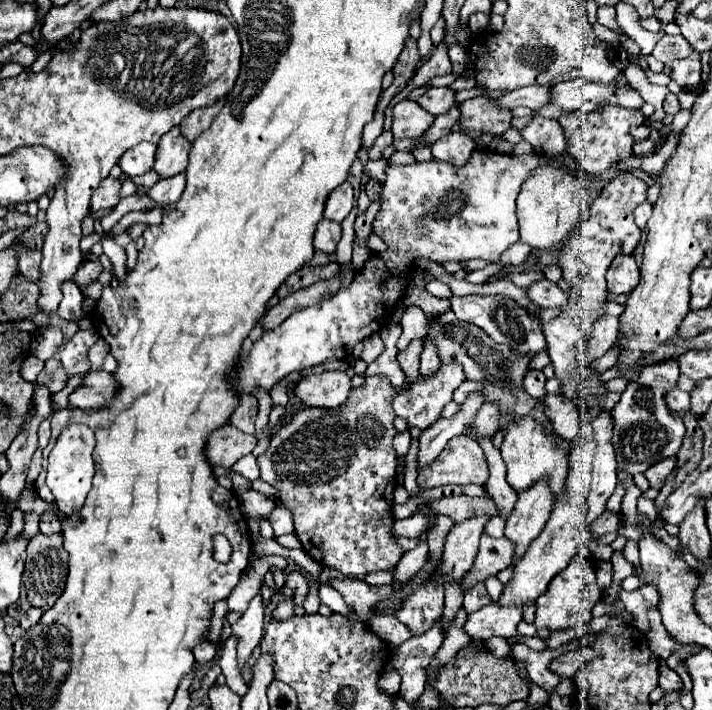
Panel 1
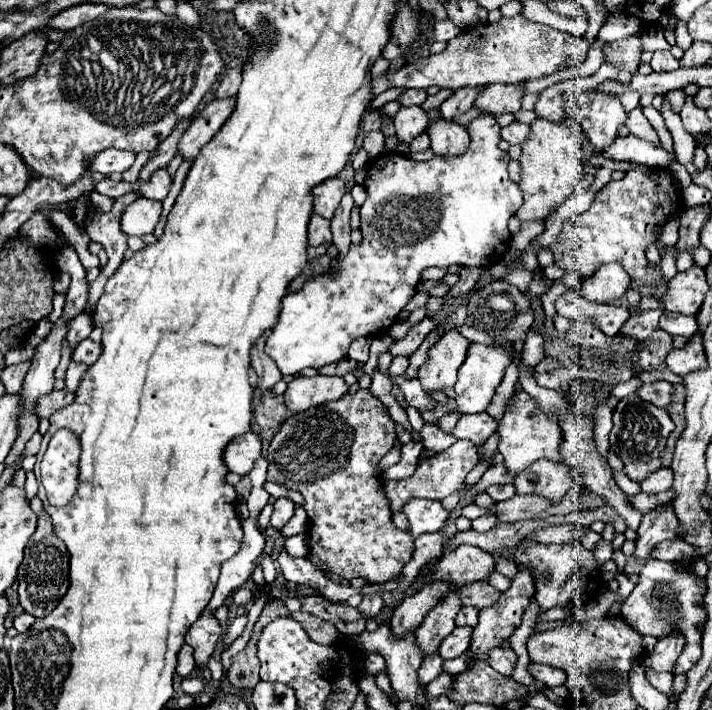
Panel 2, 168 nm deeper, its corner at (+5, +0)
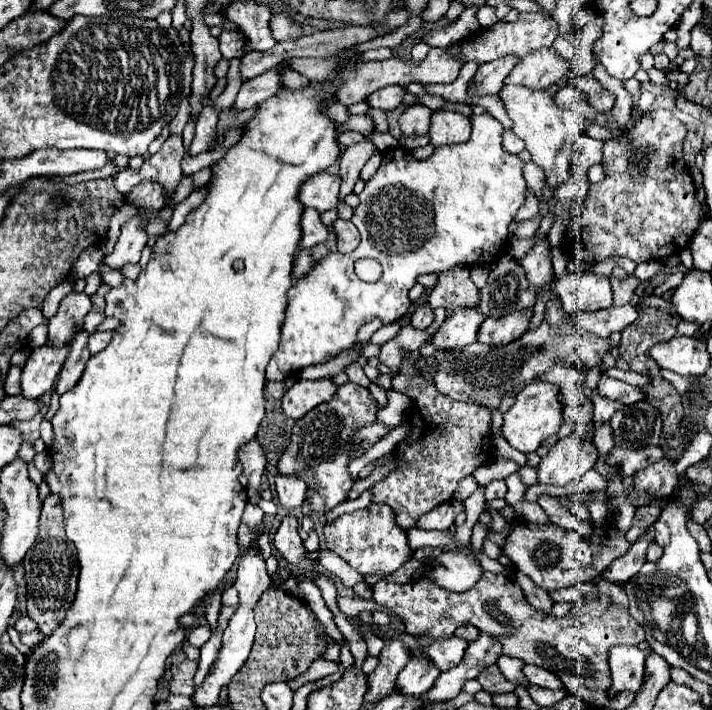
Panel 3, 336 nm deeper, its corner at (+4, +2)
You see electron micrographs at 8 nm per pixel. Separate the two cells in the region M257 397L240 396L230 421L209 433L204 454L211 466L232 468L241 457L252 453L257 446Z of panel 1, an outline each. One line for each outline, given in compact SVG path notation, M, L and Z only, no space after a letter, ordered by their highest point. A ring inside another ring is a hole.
M240 396L233 414L230 414L230 425L243 433L256 435L256 418L258 414L257 397Z
M227 423L209 433L204 447L205 458L211 466L231 469L241 457L253 452L257 442L256 435L243 433Z

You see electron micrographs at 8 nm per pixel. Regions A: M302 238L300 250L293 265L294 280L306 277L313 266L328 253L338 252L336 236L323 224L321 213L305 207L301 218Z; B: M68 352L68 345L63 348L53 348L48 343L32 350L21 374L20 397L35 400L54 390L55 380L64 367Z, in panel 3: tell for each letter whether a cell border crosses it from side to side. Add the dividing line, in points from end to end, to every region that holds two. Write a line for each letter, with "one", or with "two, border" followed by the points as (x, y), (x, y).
A: two, border (329, 231), (327, 237), (322, 242), (312, 247), (300, 249)
B: one

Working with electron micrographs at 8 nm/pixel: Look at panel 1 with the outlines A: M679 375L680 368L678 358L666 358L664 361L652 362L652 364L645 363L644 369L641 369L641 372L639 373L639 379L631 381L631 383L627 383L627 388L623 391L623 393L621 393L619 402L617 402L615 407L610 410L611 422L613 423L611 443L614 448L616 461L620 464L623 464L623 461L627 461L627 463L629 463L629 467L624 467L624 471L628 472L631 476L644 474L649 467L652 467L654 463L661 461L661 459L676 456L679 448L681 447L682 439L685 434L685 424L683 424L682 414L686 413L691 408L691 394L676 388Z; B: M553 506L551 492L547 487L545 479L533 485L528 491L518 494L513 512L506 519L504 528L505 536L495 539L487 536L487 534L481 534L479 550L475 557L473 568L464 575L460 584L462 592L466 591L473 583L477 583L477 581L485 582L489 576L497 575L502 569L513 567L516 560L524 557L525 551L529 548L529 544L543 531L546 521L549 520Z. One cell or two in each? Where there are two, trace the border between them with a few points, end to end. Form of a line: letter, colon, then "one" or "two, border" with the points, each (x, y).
A: two, border (675, 388), (665, 397), (665, 401), (670, 408), (681, 414)
B: two, border (504, 537), (513, 544), (513, 556), (516, 559)

